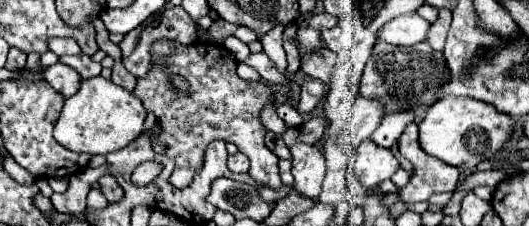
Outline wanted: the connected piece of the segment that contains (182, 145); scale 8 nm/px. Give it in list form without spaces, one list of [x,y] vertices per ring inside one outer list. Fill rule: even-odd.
[[[155,41],[151,47],[153,69],[147,77],[137,79],[133,95],[141,99],[147,113],[157,117],[161,125],[159,137],[153,139],[153,151],[165,153],[177,161],[171,175],[175,187],[187,187],[187,179],[193,179],[203,163],[205,147],[215,141],[231,141],[237,149],[249,157],[249,175],[267,187],[279,189],[279,159],[265,147],[267,129],[261,123],[261,111],[275,101],[275,93],[267,83],[247,83],[237,75],[237,59],[225,47],[195,41],[191,45],[181,45],[175,41]],[[171,75],[181,75],[187,81],[187,89],[179,91],[169,79]]]

